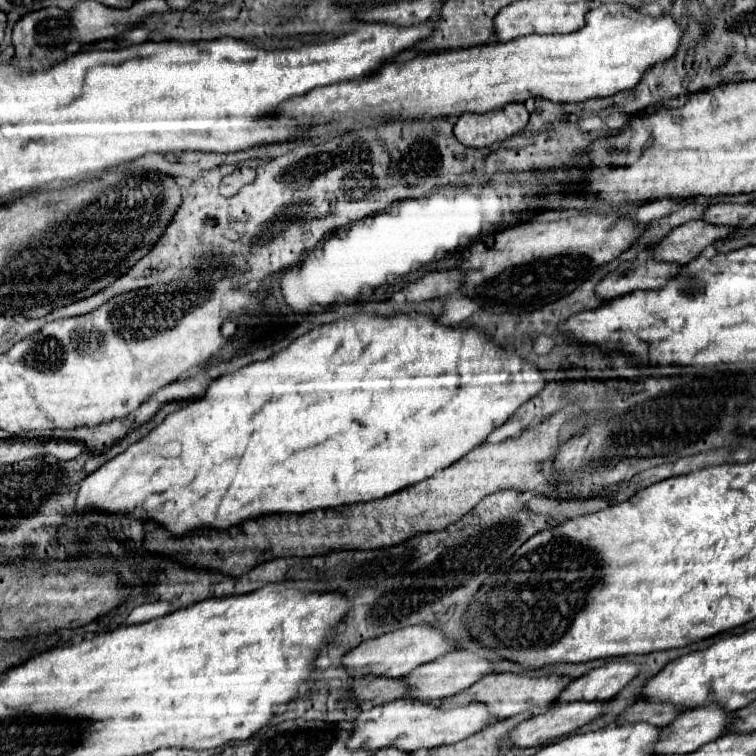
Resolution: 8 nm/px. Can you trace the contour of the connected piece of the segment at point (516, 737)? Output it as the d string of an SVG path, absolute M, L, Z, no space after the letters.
M609 701L555 703L545 713L523 721L515 731L511 731L511 741L515 747L547 745L549 741L557 741L601 717L607 705Z

